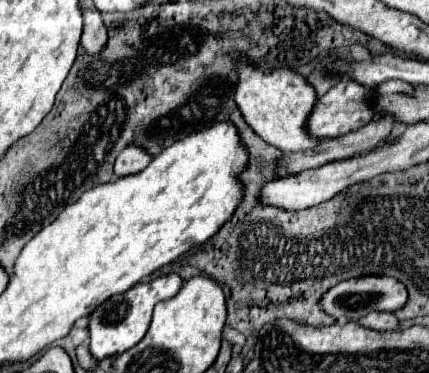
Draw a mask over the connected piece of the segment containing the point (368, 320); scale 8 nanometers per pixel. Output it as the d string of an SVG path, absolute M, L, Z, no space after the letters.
M372 311L370 315L362 317L358 323L364 325L364 327L368 327L368 329L376 329L376 331L400 329L400 321L396 321L394 313L376 313L376 311Z

